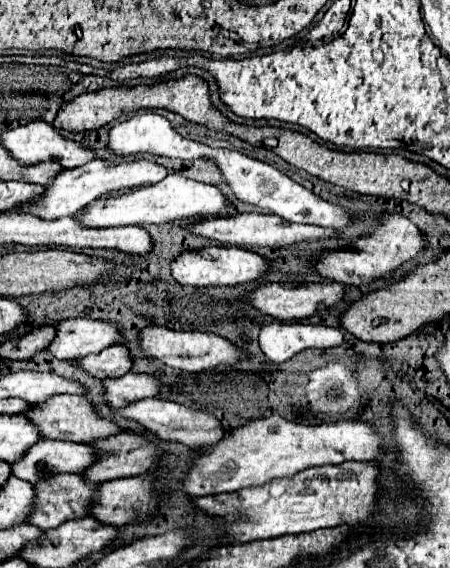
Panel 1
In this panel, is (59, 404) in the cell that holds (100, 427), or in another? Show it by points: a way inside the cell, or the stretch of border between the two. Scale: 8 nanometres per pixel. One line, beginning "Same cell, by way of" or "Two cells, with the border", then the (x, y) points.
Same cell, by way of (74, 417)

